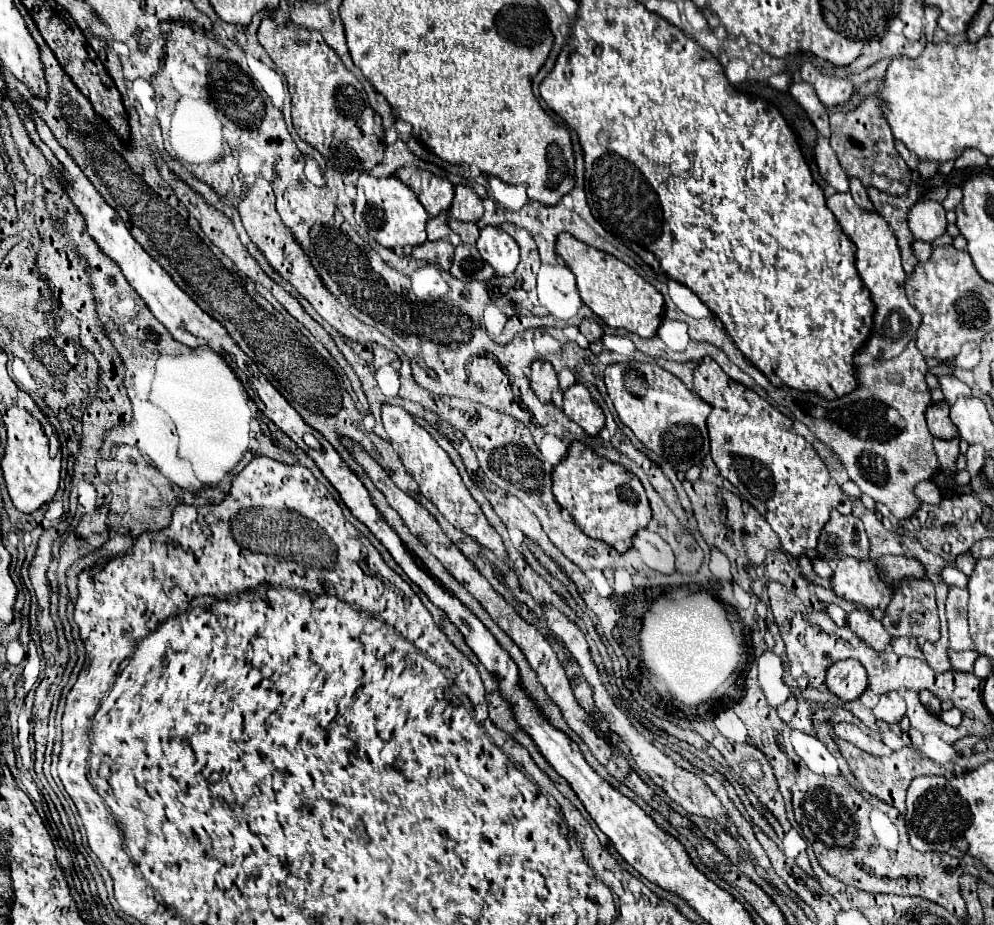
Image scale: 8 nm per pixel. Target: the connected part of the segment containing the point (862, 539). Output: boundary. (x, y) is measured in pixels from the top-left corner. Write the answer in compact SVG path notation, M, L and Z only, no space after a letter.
M833 510L829 522L823 526L823 534L819 536L819 546L815 552L833 560L847 556L855 560L869 558L869 540L863 522L853 514L843 516Z

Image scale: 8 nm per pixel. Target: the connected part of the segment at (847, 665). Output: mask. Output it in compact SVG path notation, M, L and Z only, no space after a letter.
M839 660L827 668L825 684L843 702L857 700L867 688L867 672L861 662Z

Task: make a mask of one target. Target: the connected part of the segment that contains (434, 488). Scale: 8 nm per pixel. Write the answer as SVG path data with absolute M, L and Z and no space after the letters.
M383 404L381 406L381 418L383 418L383 426L385 432L389 434L389 440L393 444L393 448L397 450L405 470L409 474L413 474L413 480L419 484L421 494L431 500L437 510L459 530L463 530L465 534L473 536L479 544L491 548L499 558L503 558L507 562L507 552L503 548L503 542L499 538L499 534L489 526L485 514L481 512L479 504L473 500L471 492L467 490L467 486L463 484L455 464L451 462L451 458L445 454L445 450L433 440L433 436L415 422L415 418L411 414L407 414L403 408L399 406L391 406L391 404Z

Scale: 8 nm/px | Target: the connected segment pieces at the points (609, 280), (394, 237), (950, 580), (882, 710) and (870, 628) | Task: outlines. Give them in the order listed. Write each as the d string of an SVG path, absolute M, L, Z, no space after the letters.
M559 234L557 254L567 262L571 272L577 278L577 290L581 300L611 328L625 328L641 338L655 336L657 326L663 316L663 296L645 282L633 268L617 260L611 254L589 248L571 234Z
M361 174L357 180L357 198L355 198L355 222L365 228L371 238L385 248L405 248L405 246L421 246L427 242L425 224L429 220L427 210L421 206L417 196L409 186L405 186L399 178L373 178L369 174Z
M945 566L945 568L941 568L939 570L939 578L947 584L947 586L961 586L961 588L965 588L967 586L967 576L963 574L963 572L959 572L957 568L953 568L953 566Z
M887 692L879 696L879 704L873 708L877 720L885 720L887 724L899 722L905 716L905 702L899 692Z
M857 608L847 616L847 626L871 648L875 650L885 650L891 644L891 636L883 630L881 622L875 620L867 610Z

